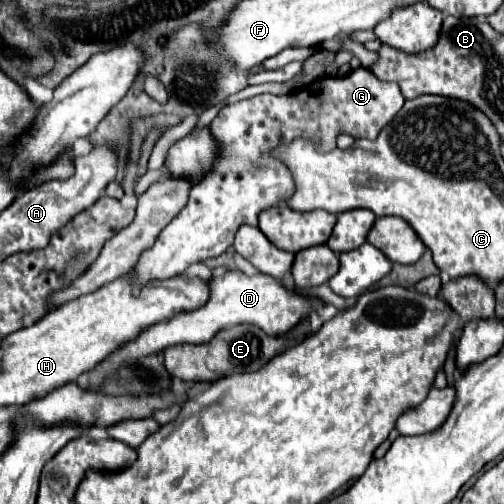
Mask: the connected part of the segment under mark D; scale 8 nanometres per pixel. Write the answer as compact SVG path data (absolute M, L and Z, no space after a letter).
M227 271L225 277L211 279L209 287L211 287L211 297L201 309L195 309L189 313L179 313L179 317L173 317L171 321L145 329L135 341L129 341L127 345L117 349L117 353L113 353L103 363L99 363L93 371L89 371L87 373L89 389L99 389L97 385L101 381L115 377L115 371L119 369L119 365L123 365L123 361L129 361L131 357L145 357L147 353L159 353L165 347L177 345L177 343L207 343L207 341L211 341L211 337L215 337L215 333L219 329L227 329L237 323L259 325L267 335L277 337L277 335L287 333L291 327L295 327L299 323L301 317L305 317L313 311L311 299L285 289L281 285L281 281L267 277L263 273L249 277L241 271Z

